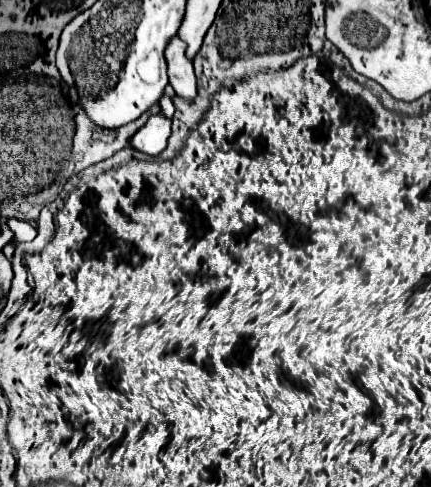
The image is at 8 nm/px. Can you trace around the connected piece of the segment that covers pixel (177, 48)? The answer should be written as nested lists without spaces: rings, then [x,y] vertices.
[[[175,35],[171,37],[167,49],[165,49],[165,57],[167,57],[167,75],[169,75],[169,83],[175,89],[175,93],[183,99],[195,99],[197,93],[197,79],[193,73],[193,63],[191,59],[187,59],[185,49],[183,49],[183,41]]]

